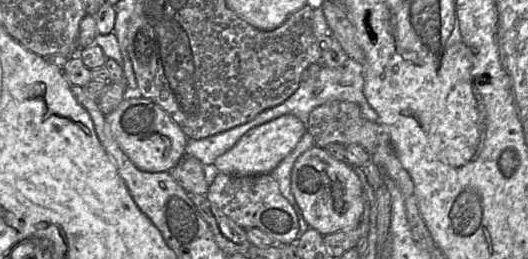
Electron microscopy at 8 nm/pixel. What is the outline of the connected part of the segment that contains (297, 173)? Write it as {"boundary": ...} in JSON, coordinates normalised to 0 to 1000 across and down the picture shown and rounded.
{"boundary":[[[597,560],[570,595],[551,664],[551,730],[580,861],[610,911],[676,880],[689,815],[684,699],[657,622],[642,622]]]}

